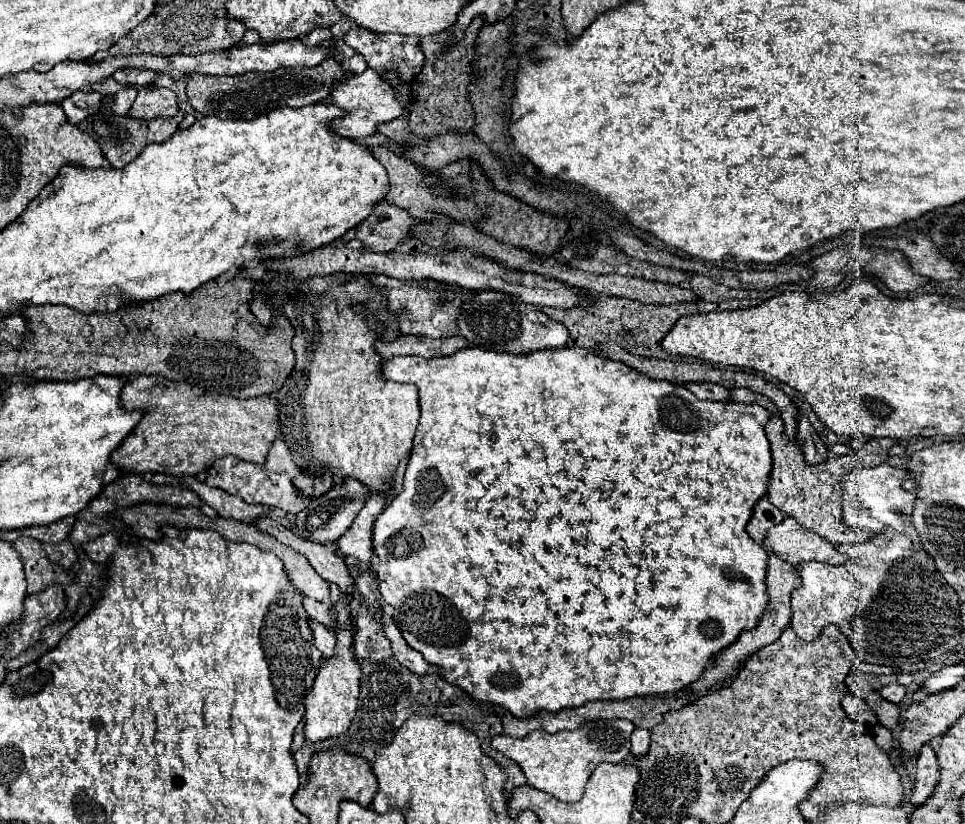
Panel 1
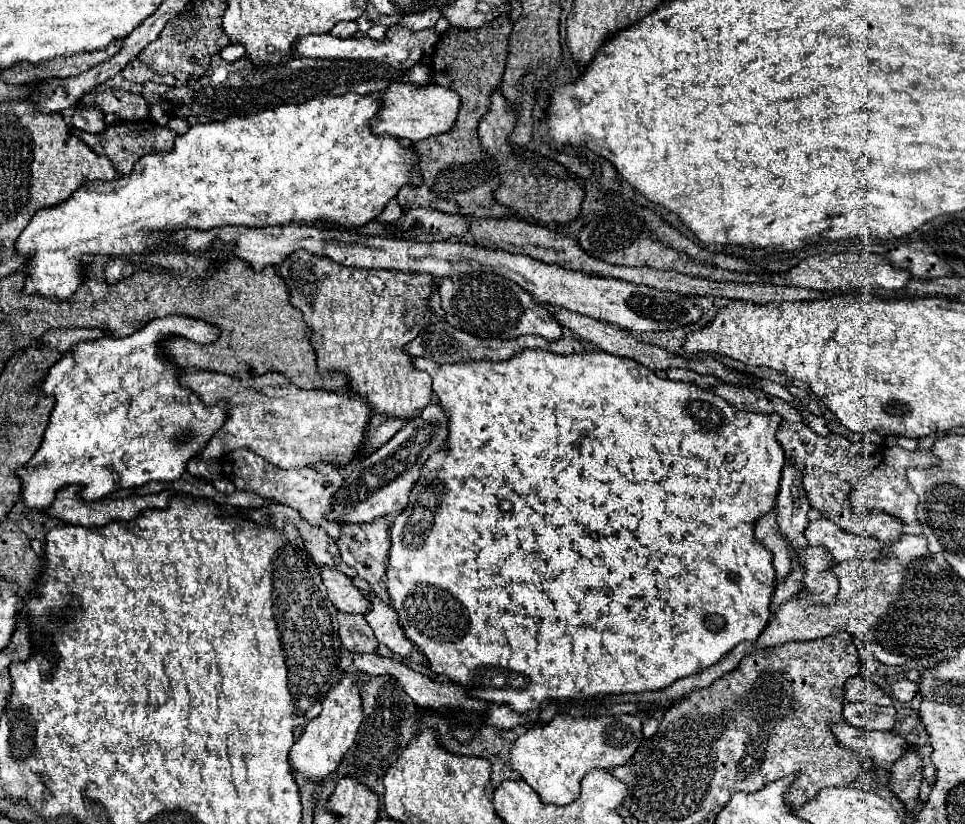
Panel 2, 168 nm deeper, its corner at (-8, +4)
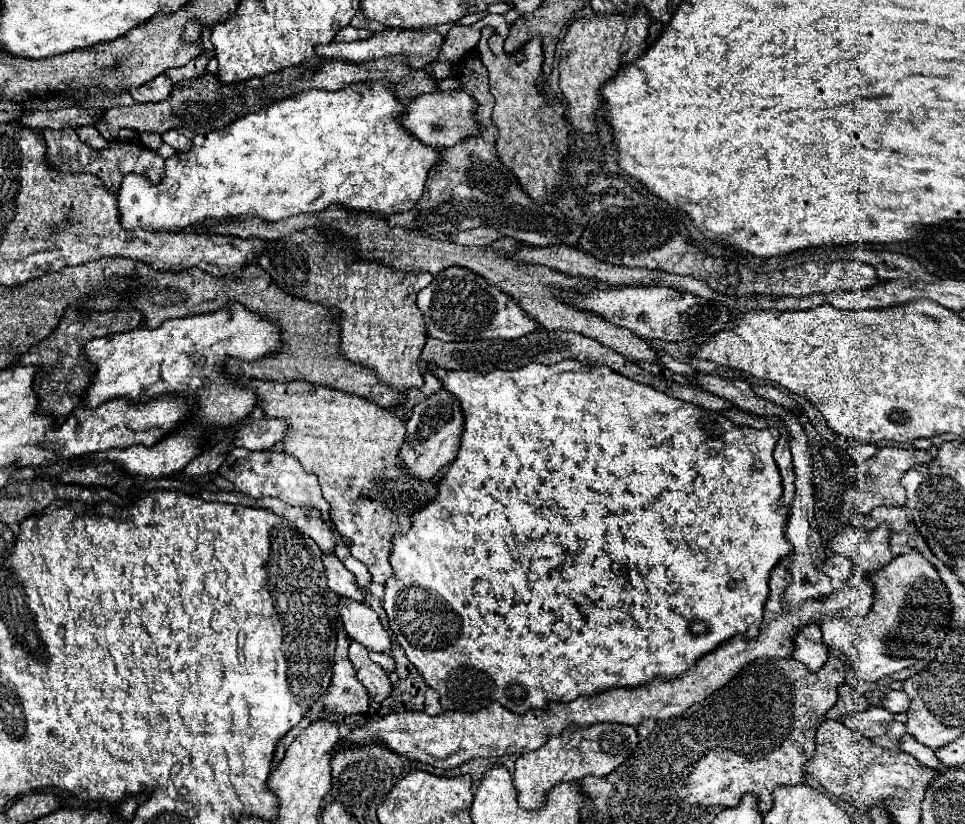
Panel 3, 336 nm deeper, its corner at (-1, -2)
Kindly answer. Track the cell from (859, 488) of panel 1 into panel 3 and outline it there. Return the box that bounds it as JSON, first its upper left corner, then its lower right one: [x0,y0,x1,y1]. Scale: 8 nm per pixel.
[859,446,931,514]

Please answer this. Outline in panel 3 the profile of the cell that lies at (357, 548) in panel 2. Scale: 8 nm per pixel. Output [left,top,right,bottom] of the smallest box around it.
[247,380,437,584]

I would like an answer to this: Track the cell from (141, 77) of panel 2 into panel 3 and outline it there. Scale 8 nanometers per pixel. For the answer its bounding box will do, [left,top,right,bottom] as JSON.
[129,74,173,102]

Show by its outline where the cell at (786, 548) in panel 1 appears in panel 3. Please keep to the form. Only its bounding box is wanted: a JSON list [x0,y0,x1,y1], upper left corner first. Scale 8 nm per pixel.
[829,526,895,572]

